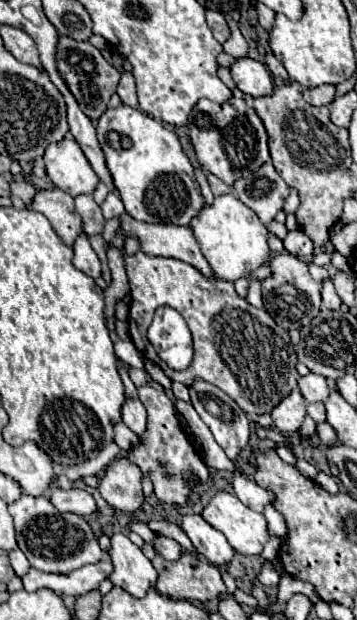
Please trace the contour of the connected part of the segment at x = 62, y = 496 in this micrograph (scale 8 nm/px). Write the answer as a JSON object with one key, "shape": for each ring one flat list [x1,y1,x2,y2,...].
{"shape":[[72,488,72,490,52,490,52,504,62,512,74,512,78,516,88,516,98,510,94,496,88,490]]}

